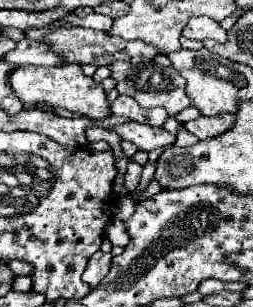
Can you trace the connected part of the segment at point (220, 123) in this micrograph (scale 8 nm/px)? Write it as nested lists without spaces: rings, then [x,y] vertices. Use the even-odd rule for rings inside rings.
[[[218,114],[218,116],[200,116],[198,120],[186,122],[184,128],[194,134],[198,140],[206,140],[212,136],[218,136],[220,132],[226,132],[228,128],[232,128],[234,124],[234,116],[232,114]]]

